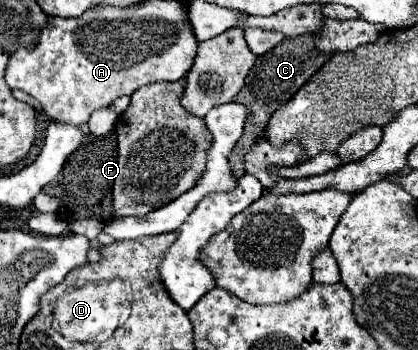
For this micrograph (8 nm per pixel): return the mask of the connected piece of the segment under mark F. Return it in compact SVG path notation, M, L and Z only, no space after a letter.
M185 78L139 88L115 124L119 144L113 140L113 132L103 138L89 134L83 140L81 148L65 162L61 176L51 182L49 194L63 204L57 214L65 222L71 224L83 218L107 222L115 216L143 216L169 204L199 182L213 136L203 118L193 116L181 106L183 92Z

